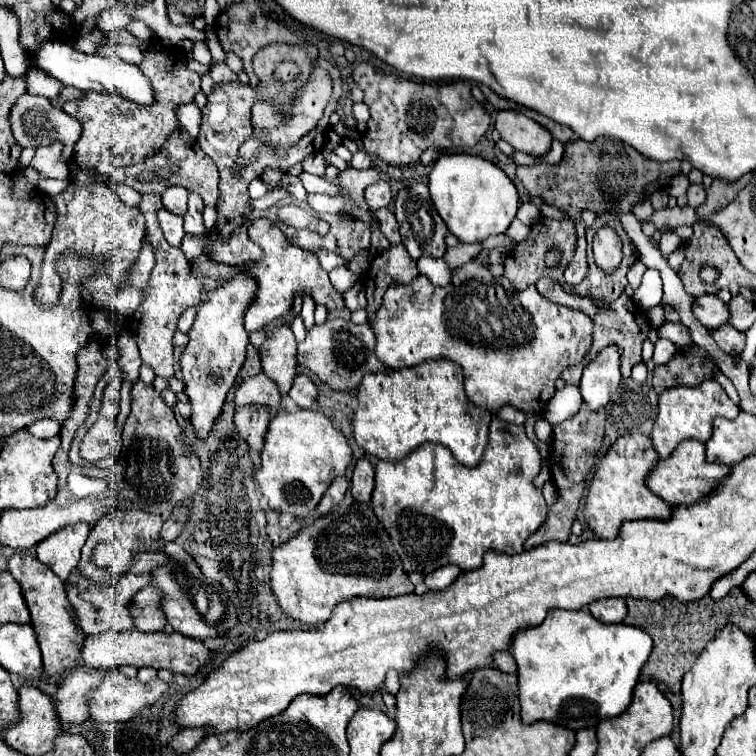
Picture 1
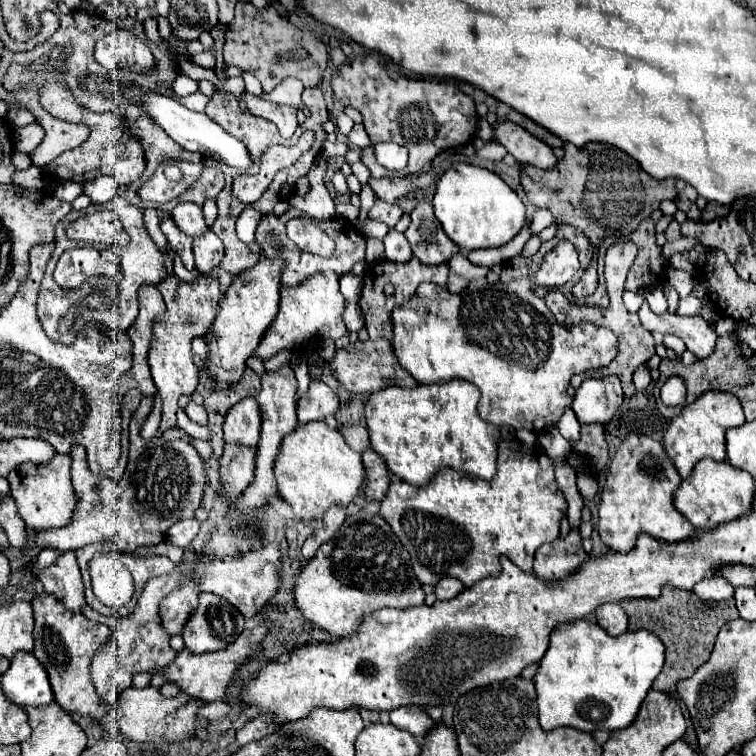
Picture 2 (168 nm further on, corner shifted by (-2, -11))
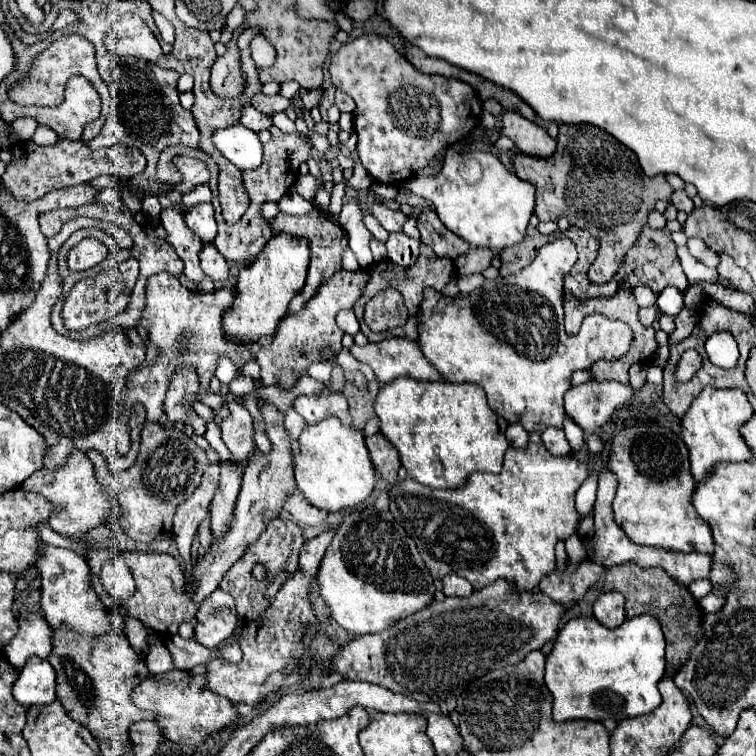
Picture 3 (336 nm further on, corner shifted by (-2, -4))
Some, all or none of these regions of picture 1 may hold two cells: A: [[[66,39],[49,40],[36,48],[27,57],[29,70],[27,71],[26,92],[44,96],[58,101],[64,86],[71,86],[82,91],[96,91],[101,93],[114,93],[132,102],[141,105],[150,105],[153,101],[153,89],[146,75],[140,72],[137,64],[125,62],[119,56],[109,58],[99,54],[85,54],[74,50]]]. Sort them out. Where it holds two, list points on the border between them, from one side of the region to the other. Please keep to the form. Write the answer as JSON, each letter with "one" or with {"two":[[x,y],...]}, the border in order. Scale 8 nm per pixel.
{"A":{"two":[[29,68],[33,67],[45,71],[65,85]]}}

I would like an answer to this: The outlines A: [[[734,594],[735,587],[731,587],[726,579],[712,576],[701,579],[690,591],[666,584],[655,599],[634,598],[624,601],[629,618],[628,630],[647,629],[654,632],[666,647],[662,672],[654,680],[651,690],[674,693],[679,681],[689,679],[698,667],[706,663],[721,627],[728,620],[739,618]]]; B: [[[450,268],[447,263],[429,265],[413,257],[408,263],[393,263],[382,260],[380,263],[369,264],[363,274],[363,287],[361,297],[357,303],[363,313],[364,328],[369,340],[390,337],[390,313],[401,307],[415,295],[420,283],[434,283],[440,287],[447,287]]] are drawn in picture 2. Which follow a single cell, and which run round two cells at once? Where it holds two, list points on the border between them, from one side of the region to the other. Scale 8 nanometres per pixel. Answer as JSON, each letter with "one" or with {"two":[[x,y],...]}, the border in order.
{"A":{"two":[[690,590],[703,600],[718,601],[732,598]]},"B":"one"}

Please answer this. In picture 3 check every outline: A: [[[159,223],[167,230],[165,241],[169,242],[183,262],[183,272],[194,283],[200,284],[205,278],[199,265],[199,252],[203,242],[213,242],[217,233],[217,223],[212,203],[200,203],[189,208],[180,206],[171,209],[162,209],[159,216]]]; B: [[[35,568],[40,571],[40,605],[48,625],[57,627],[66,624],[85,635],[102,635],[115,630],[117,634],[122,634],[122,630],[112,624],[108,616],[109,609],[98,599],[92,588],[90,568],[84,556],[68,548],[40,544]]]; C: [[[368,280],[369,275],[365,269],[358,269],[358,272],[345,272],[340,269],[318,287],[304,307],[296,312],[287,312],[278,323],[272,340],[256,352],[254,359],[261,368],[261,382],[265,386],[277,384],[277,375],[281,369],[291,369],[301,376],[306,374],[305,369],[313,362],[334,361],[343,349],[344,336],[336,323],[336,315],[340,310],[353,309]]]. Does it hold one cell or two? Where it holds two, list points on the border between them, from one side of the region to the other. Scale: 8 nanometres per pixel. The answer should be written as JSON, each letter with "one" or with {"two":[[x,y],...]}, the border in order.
{"A":{"two":[[184,208],[182,213],[185,224],[203,241]]},"B":"one","C":"one"}

